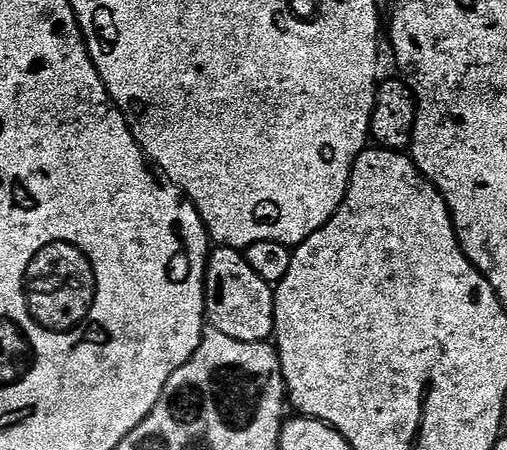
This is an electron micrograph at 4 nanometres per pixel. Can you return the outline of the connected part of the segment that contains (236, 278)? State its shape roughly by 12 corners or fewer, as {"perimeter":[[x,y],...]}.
{"perimeter":[[230,246],[204,272],[204,313],[234,340],[273,337],[273,287]]}

